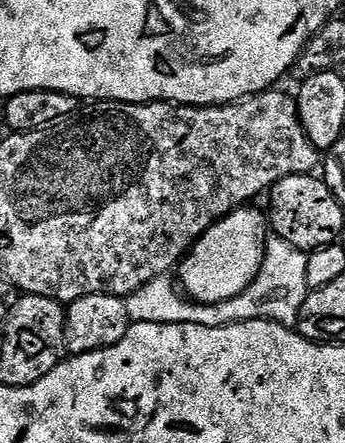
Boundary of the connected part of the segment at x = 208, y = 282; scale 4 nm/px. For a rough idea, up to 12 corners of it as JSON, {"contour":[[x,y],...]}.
{"contour":[[221,217],[176,269],[199,305],[227,301],[258,276],[268,217]]}

